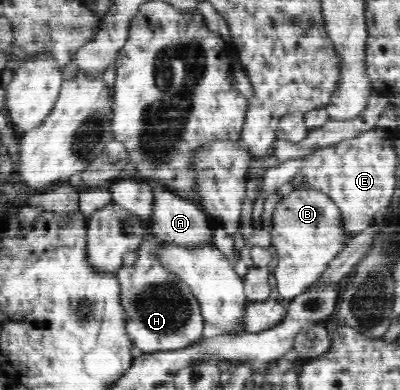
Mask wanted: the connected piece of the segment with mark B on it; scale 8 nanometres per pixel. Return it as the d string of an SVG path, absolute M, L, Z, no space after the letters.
M302 184L282 196L275 208L270 231L271 245L278 259L274 276L279 300L293 300L318 283L320 275L328 269L328 263L340 255L348 239L343 239L346 231L338 206L331 197L315 188Z

